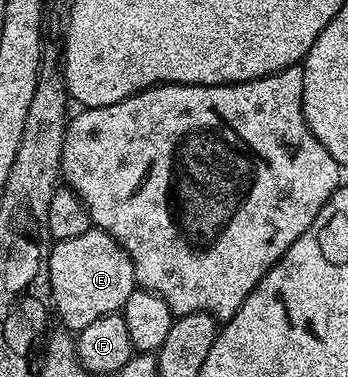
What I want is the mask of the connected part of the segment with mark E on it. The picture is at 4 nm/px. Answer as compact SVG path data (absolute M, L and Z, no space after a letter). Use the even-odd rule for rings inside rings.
M93 227L85 235L77 235L77 239L54 242L46 261L54 312L59 312L60 319L68 325L64 326L71 331L89 327L101 315L120 312L137 287L135 264L104 229Z

